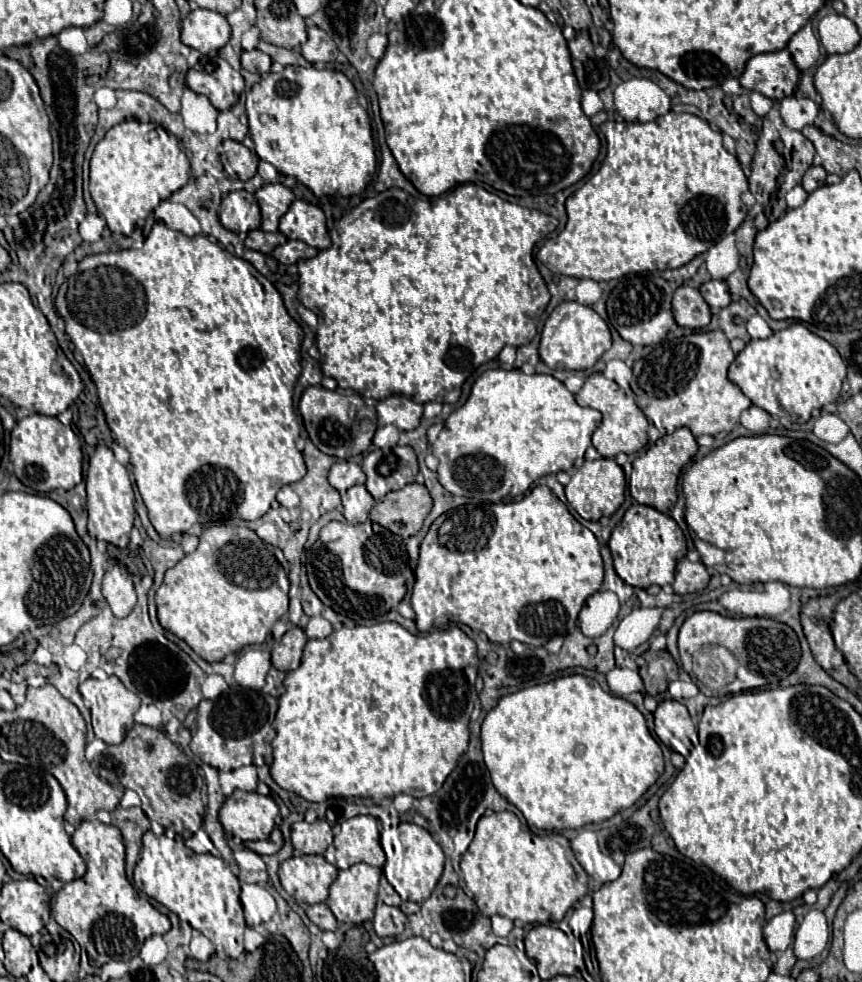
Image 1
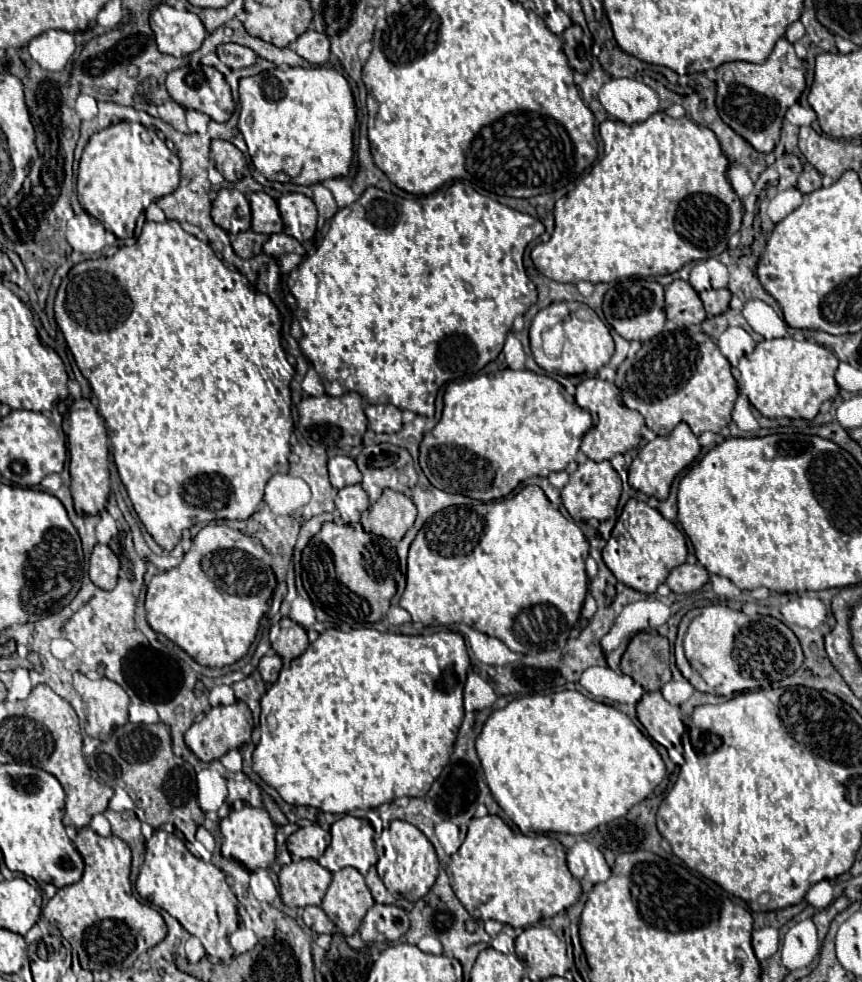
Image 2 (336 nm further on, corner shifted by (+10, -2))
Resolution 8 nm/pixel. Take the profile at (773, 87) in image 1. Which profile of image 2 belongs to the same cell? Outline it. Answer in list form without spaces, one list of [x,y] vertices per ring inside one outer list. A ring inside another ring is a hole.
[[[781,37],[769,59],[761,65],[743,61],[719,65],[715,85],[715,103],[723,123],[729,125],[735,133],[739,133],[753,149],[761,153],[771,153],[779,143],[781,123],[787,109],[797,103],[805,89],[805,65],[795,55],[793,45],[785,37]]]

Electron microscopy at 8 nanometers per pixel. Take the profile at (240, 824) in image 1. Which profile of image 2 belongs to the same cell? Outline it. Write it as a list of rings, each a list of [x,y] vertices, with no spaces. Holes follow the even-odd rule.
[[[245,805],[239,811],[231,811],[223,821],[221,821],[221,835],[223,835],[223,847],[221,853],[227,859],[235,859],[241,863],[245,869],[267,869],[277,855],[275,847],[275,823],[271,821],[269,813],[265,809],[257,809],[251,805]]]

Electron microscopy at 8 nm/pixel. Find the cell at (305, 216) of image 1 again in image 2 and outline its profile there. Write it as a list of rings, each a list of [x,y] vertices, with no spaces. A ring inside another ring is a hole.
[[[287,193],[281,195],[279,213],[283,219],[283,231],[297,241],[307,241],[315,235],[317,229],[317,207],[315,203],[303,193]]]

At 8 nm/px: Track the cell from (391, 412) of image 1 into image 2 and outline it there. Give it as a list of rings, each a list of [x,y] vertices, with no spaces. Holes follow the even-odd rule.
[[[369,405],[365,409],[369,429],[375,433],[395,433],[401,429],[401,411],[393,405]]]

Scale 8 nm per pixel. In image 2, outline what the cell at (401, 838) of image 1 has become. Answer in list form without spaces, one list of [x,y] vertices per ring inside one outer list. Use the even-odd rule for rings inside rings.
[[[393,821],[382,831],[375,845],[378,854],[376,870],[395,899],[405,897],[407,901],[417,901],[429,893],[431,885],[437,879],[439,861],[433,845],[415,825],[407,821]]]

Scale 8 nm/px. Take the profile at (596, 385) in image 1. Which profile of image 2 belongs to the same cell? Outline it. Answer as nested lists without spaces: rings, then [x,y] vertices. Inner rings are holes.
[[[587,377],[585,381],[581,381],[577,385],[575,401],[581,409],[589,409],[591,413],[597,413],[597,417],[599,417],[597,425],[591,431],[587,431],[587,435],[583,437],[583,443],[581,443],[581,451],[589,459],[593,459],[593,461],[613,459],[617,453],[627,453],[641,443],[641,427],[645,425],[643,417],[637,411],[631,411],[623,405],[621,393],[613,383],[603,381],[599,377]]]

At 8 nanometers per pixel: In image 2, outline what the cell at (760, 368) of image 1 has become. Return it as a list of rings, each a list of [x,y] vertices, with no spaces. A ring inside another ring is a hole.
[[[765,339],[757,343],[755,351],[745,355],[739,361],[739,391],[745,393],[751,405],[769,419],[813,419],[819,413],[821,403],[833,399],[839,393],[839,385],[835,381],[837,357],[825,345],[819,345],[809,339]]]

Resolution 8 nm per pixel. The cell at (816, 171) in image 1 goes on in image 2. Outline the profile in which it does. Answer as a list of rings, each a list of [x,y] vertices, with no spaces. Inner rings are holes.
[[[805,169],[799,177],[799,183],[797,183],[797,189],[801,193],[811,193],[815,189],[821,187],[821,173],[815,171],[815,169]]]

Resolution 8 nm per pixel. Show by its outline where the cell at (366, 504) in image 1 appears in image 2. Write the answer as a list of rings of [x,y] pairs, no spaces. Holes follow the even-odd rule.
[[[349,485],[339,489],[339,495],[335,497],[335,507],[345,523],[355,525],[359,523],[361,513],[369,507],[369,499],[361,485]]]

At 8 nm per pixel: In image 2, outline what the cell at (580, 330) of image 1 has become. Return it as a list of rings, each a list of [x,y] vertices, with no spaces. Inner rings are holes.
[[[563,301],[541,309],[531,321],[529,339],[537,365],[547,373],[561,375],[596,375],[603,365],[607,365],[615,351],[615,343],[607,325],[597,317],[591,307],[577,301]]]

